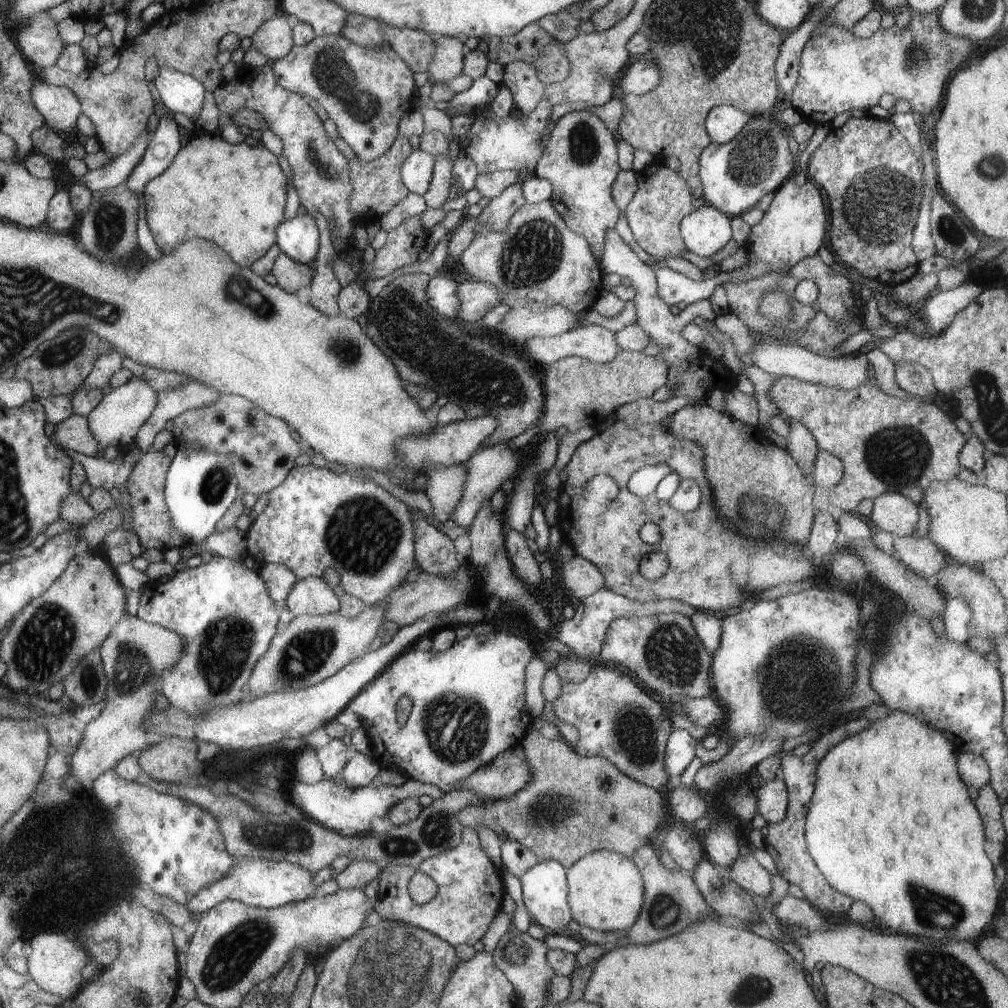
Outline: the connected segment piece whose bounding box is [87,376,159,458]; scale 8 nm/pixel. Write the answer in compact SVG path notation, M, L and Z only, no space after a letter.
M137 376L129 378L123 386L103 394L99 404L87 414L87 424L91 426L91 434L95 436L95 440L99 440L101 448L99 454L95 454L95 458L103 458L103 450L107 446L115 446L121 452L135 446L135 434L139 434L139 426L143 426L147 418L151 418L151 414L155 412L155 402L159 402L155 388L151 388L147 380Z

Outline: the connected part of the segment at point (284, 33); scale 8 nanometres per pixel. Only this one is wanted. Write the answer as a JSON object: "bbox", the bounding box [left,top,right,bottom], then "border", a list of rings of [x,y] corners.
{"bbox":[251,14,295,62],"border":[[[283,14],[265,20],[253,32],[251,46],[267,60],[279,62],[279,58],[287,58],[287,54],[291,54],[291,50],[295,48],[293,28],[289,24],[291,22]]]}

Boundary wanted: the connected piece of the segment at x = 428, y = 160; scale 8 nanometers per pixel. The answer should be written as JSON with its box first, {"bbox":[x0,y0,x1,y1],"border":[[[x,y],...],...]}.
{"bbox":[401,150,435,196],"border":[[[411,150],[411,156],[407,158],[407,162],[403,162],[401,168],[401,178],[407,186],[407,192],[415,196],[423,196],[427,192],[433,174],[433,164],[435,158],[431,154],[423,150]]]}

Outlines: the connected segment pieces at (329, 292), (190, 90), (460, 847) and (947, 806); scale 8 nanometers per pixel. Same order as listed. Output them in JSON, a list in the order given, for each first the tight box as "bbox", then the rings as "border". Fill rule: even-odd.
[{"bbox":[309,214,341,316],"border":[[[317,214],[315,218],[315,226],[319,232],[319,246],[317,246],[317,256],[315,256],[315,268],[313,268],[313,278],[309,284],[309,306],[313,306],[317,312],[325,314],[325,316],[341,316],[339,312],[339,294],[341,294],[341,286],[339,280],[335,280],[335,272],[333,272],[333,262],[335,258],[339,258],[341,254],[337,254],[337,250],[331,244],[331,232],[329,226],[325,222],[323,214]]]},{"bbox":[153,64,207,118],"border":[[[159,64],[159,74],[153,80],[153,84],[167,112],[183,114],[187,118],[201,114],[203,94],[207,90],[203,88],[203,84],[199,84],[199,80],[193,80],[191,76],[183,76],[181,72],[175,72]]]},{"bbox":[375,828,507,948],"border":[[[461,828],[461,838],[455,848],[423,860],[417,870],[411,870],[409,866],[383,868],[383,874],[379,874],[379,900],[375,904],[375,912],[383,920],[405,922],[415,928],[421,928],[451,944],[453,948],[461,944],[473,946],[475,942],[479,942],[485,936],[493,918],[501,912],[501,902],[507,892],[501,870],[493,866],[493,862],[479,846],[477,832],[471,828]],[[417,870],[429,876],[437,886],[435,898],[421,906],[413,904],[407,892],[407,884]]]},{"bbox":[805,710,999,942],"border":[[[891,710],[885,718],[879,718],[877,722],[869,722],[863,730],[857,734],[843,738],[839,744],[831,746],[823,758],[819,758],[815,766],[815,782],[813,782],[813,796],[809,802],[809,810],[805,816],[805,844],[807,854],[811,856],[815,868],[831,886],[835,892],[851,898],[853,902],[863,902],[871,908],[875,920],[893,930],[895,934],[907,934],[915,938],[929,938],[935,940],[957,940],[957,942],[971,942],[975,938],[983,938],[989,934],[989,924],[997,916],[997,900],[999,892],[995,890],[995,872],[993,864],[983,852],[985,844],[985,832],[983,824],[979,820],[979,814],[975,810],[975,804],[969,800],[967,786],[963,780],[959,780],[957,774],[957,742],[949,742],[949,738],[937,730],[935,726],[919,720],[917,716],[903,712],[903,710]]]}]

